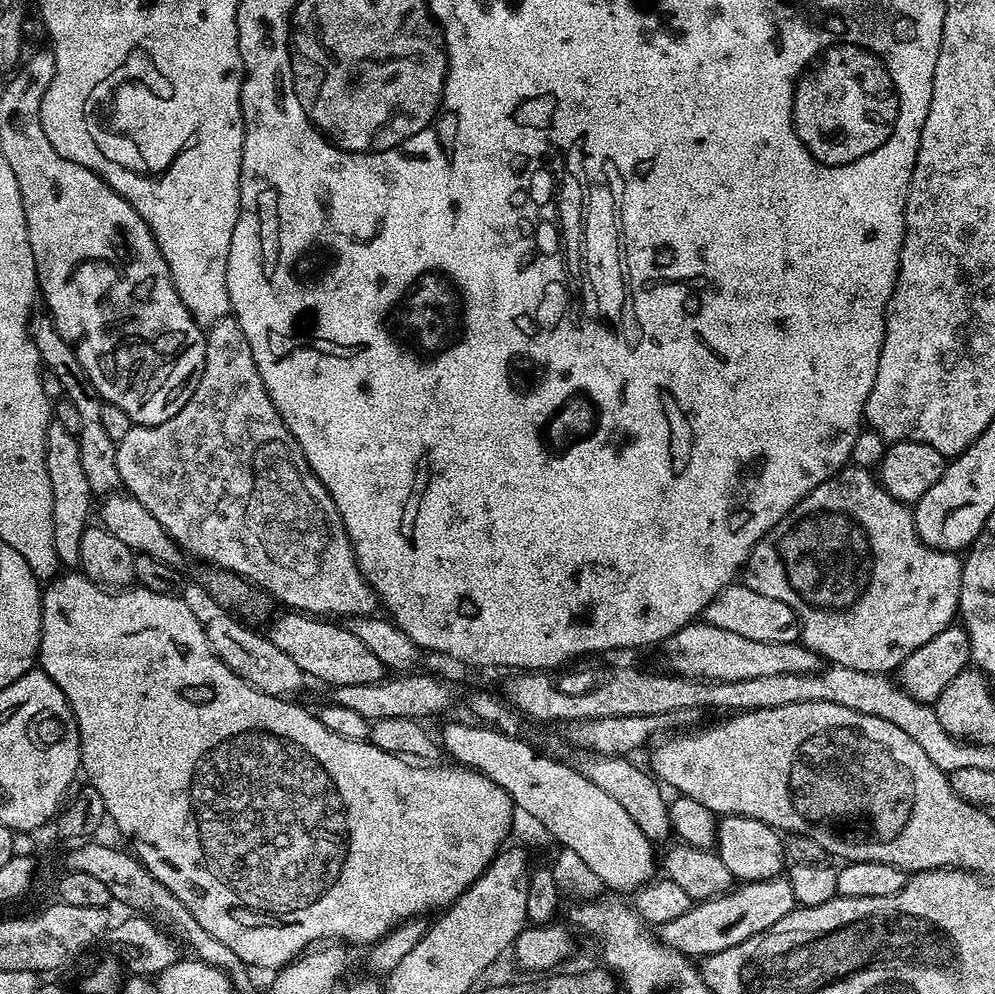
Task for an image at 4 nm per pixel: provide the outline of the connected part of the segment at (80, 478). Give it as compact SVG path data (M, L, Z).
M55 422L48 425L46 434L46 474L50 474L50 494L52 495L52 517L54 518L54 550L58 550L58 558L65 569L72 570L80 562L80 543L82 534L90 527L88 515L94 512L94 497L90 490L90 482L82 466L82 450L77 436L70 434L66 426Z

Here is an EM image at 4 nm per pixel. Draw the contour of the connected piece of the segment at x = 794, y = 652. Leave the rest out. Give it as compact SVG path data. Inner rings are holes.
M693 622L675 632L663 645L662 651L672 667L669 669L675 675L691 680L742 682L742 678L763 678L770 674L810 674L822 668L818 653L810 651L802 642L754 642L738 634L732 636L730 630L718 630L718 626L703 622Z

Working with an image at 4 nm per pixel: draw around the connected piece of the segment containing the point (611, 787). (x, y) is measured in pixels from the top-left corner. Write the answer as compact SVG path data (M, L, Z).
M576 750L573 753L570 757L572 768L578 770L578 774L590 778L594 786L606 790L610 798L615 798L626 809L626 814L634 818L638 830L642 830L642 834L646 834L648 840L659 842L673 835L668 800L666 795L664 796L665 789L661 787L651 771L644 769L643 772L638 765L631 764L631 759L623 756L597 756L594 752L583 750Z

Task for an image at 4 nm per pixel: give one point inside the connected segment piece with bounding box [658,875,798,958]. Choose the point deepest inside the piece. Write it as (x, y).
(751, 907)

